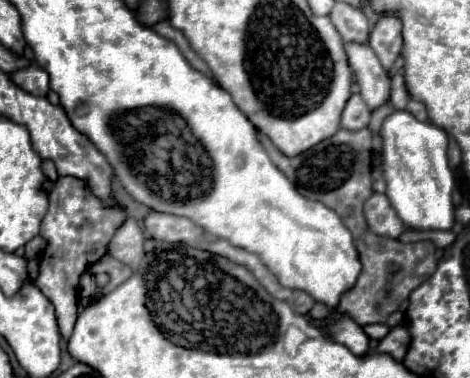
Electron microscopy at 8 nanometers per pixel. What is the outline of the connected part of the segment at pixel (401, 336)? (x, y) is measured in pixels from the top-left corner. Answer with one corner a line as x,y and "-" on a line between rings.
398,324
398,326
390,328
390,332
378,342
376,350
382,354
390,354
390,356
394,356
394,360
402,362
408,346
410,346
410,334
402,324

